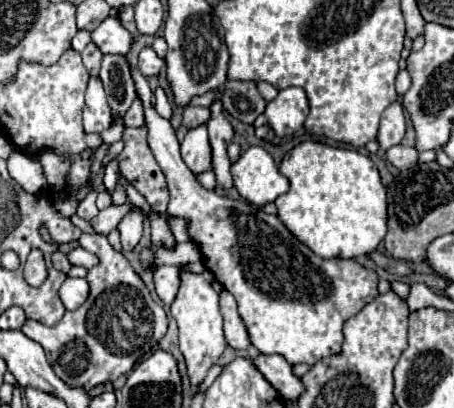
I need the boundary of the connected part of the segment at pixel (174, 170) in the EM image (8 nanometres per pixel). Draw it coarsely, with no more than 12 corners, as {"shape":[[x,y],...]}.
{"shape":[[144,105],[168,217],[238,303],[260,353],[340,353],[378,275],[322,259],[276,215],[204,189]]}

